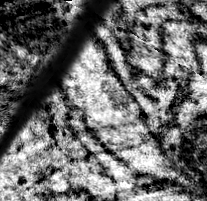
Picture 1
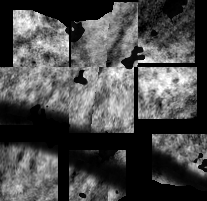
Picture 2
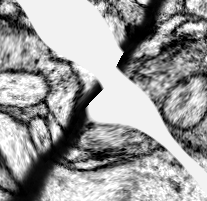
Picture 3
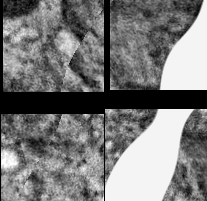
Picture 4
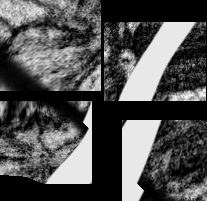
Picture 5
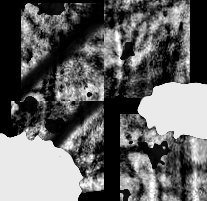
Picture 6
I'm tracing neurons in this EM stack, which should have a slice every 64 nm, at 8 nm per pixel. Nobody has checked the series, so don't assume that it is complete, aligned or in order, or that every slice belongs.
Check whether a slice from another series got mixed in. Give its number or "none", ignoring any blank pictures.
3

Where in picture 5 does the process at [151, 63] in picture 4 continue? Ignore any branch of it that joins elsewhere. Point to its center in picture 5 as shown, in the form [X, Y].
[35, 63]

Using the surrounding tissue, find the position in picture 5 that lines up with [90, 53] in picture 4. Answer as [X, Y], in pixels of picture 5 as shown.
[72, 61]

